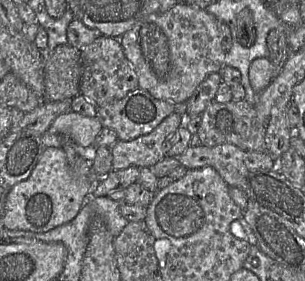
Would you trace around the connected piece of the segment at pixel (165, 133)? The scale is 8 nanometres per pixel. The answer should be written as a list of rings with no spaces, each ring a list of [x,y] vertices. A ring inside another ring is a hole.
[[[173,112],[153,131],[130,141],[116,141],[110,148],[113,154],[113,170],[130,166],[151,168],[167,154],[168,142],[176,130],[185,124],[187,115]]]

